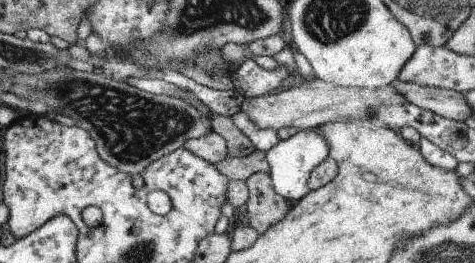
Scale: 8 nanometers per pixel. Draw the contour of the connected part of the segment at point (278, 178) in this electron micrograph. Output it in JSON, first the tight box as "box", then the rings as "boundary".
{"box":[265,129,329,206],"boundary":[[[314,129],[299,130],[288,139],[281,140],[275,147],[265,152],[269,167],[271,167],[270,177],[273,189],[277,195],[281,195],[285,201],[289,201],[291,206],[310,192],[308,181],[311,172],[320,163],[329,157],[329,145],[323,137],[323,133],[317,133]]]}

